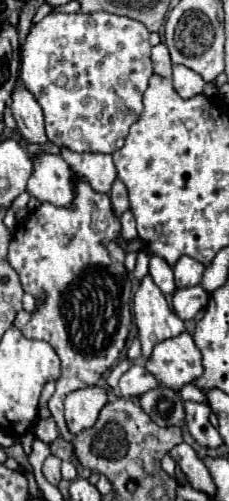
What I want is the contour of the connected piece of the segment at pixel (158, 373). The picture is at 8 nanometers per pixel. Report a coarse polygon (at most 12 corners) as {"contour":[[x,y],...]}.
{"contour":[[187,331],[157,343],[145,369],[175,389],[203,373]]}

